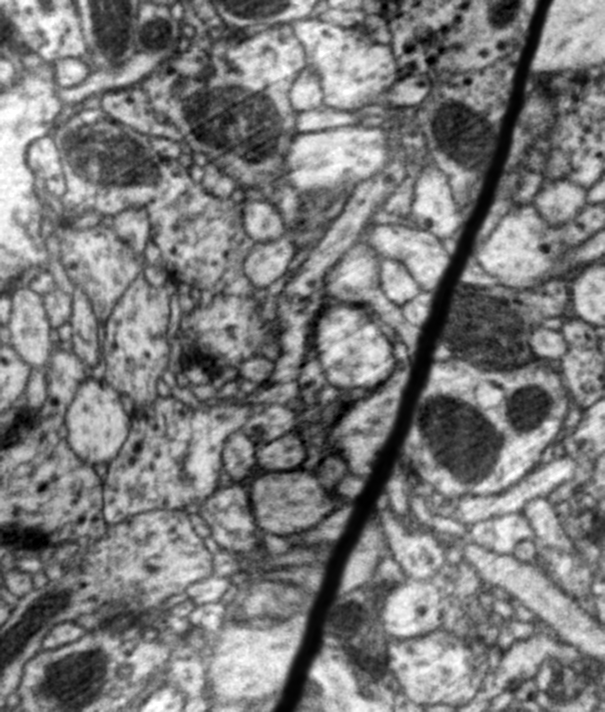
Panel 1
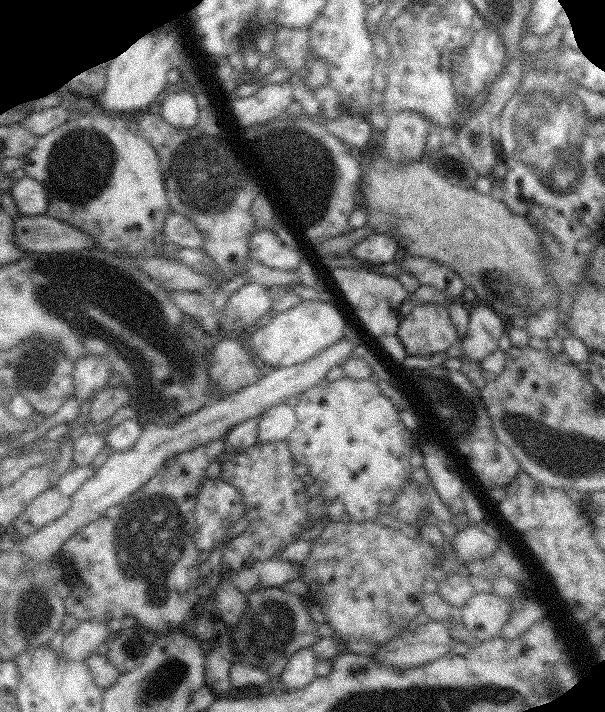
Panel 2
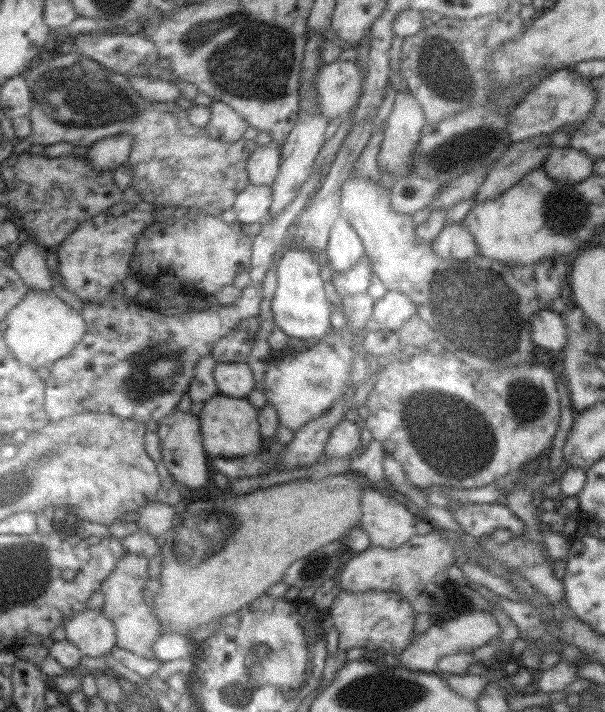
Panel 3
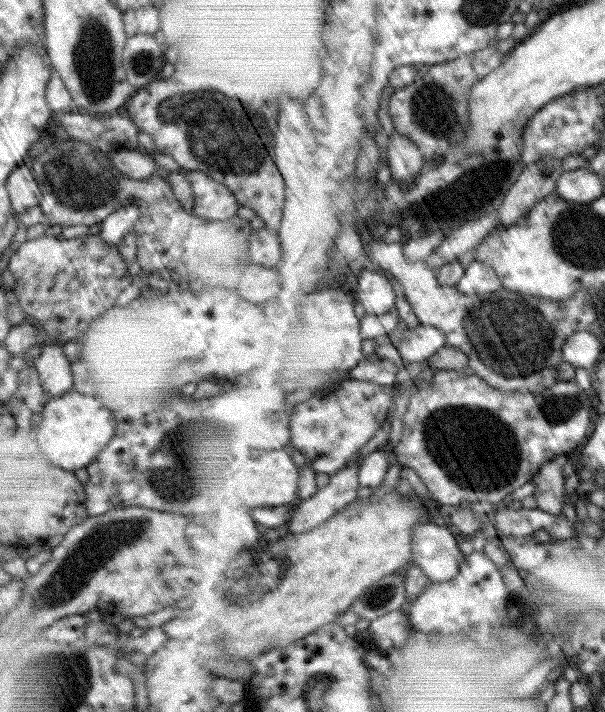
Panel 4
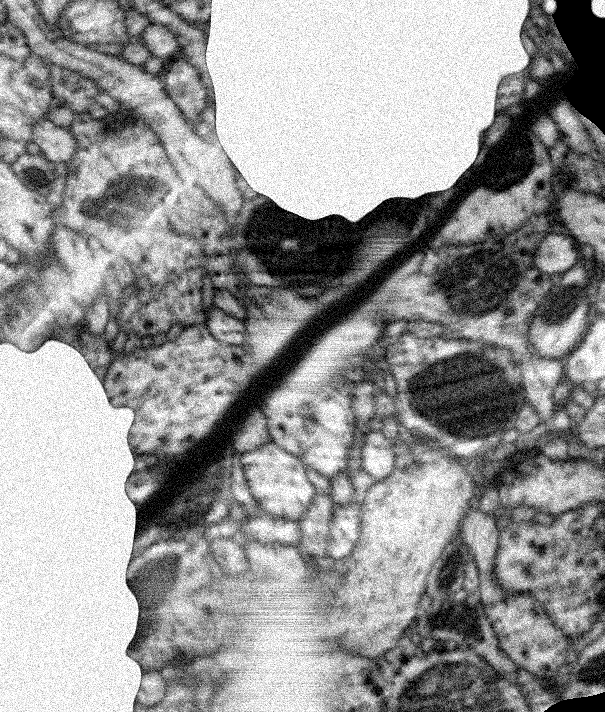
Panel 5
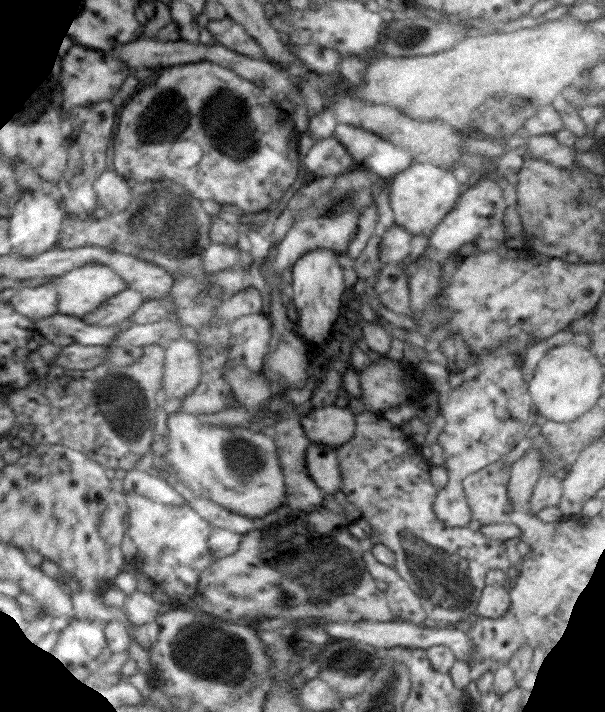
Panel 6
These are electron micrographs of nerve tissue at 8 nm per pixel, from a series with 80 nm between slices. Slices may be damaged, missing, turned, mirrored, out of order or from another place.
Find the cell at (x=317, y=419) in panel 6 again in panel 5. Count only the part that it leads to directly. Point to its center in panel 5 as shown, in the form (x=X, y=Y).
(x=228, y=329)

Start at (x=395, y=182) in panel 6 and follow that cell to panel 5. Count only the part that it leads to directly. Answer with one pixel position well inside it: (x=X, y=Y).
(x=282, y=482)

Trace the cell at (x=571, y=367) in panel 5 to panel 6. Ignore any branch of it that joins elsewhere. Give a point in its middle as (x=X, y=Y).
(x=85, y=75)

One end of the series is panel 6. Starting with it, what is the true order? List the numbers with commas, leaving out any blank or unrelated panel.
6, 1, 3, 4, 2, 5

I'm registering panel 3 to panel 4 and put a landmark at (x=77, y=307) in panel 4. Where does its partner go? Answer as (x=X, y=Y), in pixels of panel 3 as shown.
(x=62, y=219)

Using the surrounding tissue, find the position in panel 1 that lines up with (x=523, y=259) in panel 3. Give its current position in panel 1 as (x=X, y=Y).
(x=527, y=289)

